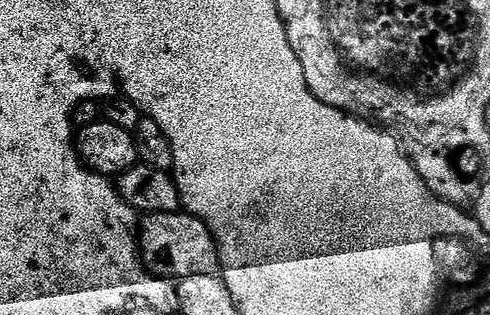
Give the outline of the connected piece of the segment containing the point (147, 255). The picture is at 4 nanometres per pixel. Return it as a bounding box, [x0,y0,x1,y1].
[138,214,220,280]

